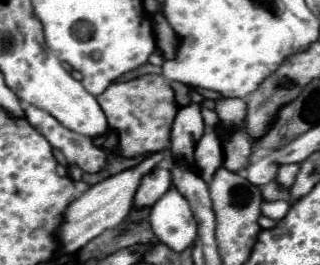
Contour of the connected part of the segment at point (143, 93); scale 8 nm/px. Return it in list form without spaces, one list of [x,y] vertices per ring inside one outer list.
[[[141,75],[131,81],[113,83],[97,97],[97,101],[103,107],[109,129],[119,137],[117,153],[121,157],[149,155],[171,145],[171,125],[179,107],[175,103],[175,93],[163,75]]]

